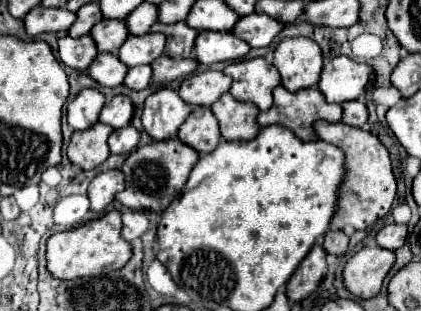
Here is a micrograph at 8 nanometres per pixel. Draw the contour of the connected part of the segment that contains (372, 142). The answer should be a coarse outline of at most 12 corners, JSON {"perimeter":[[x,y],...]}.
{"perimeter":[[317,121],[345,153],[333,229],[367,229],[395,199],[377,135]]}

